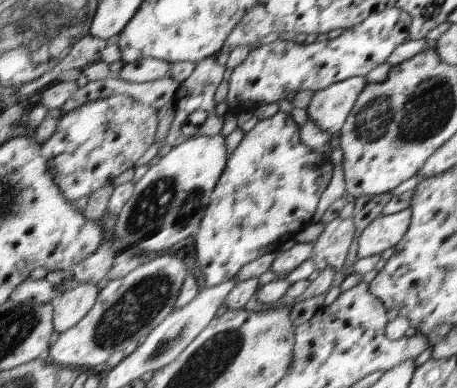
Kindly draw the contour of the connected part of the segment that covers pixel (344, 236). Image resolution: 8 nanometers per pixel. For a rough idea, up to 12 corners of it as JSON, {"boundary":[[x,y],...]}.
{"boundary":[[353,215],[329,221],[311,255],[343,268],[355,231]]}

